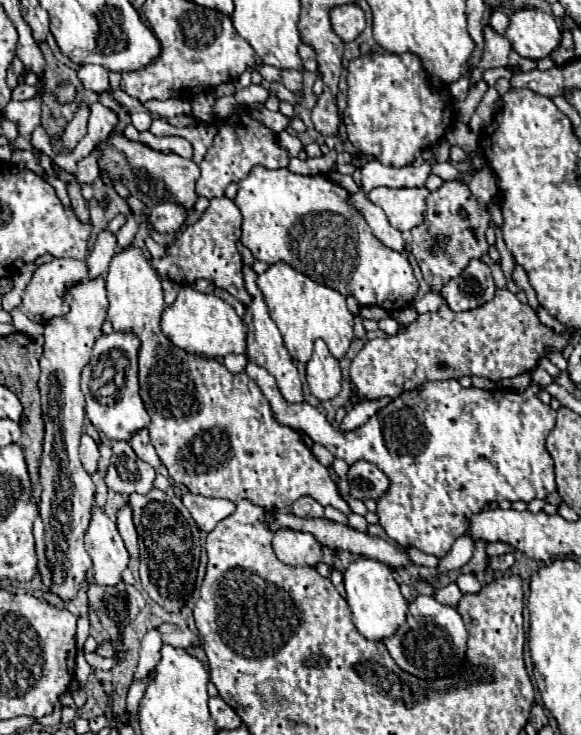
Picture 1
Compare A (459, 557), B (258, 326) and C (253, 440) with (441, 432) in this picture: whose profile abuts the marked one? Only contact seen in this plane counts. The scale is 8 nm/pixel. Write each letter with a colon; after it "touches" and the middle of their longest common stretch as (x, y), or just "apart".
A: touches (452, 545)
B: touches (275, 381)
C: touches (269, 403)

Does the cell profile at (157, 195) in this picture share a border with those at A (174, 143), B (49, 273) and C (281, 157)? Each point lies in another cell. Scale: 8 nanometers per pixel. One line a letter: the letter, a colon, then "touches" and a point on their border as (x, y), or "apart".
A: touches (150, 147)
B: apart
C: touches (196, 181)

